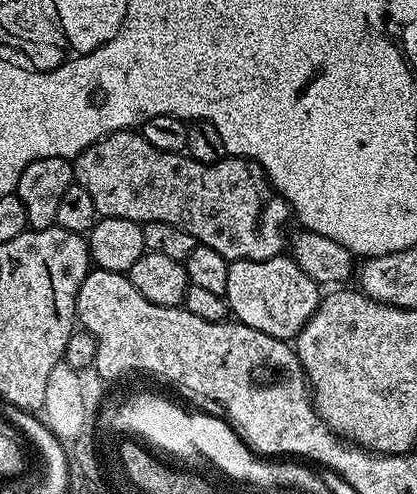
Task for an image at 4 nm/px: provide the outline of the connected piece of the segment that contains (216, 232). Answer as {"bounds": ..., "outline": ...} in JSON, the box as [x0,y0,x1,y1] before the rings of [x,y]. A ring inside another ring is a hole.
{"bounds":[74,129,290,261],"outline":[[[125,129],[123,131],[115,131],[112,135],[107,135],[105,139],[92,143],[82,154],[77,155],[74,160],[74,179],[75,182],[80,184],[82,189],[86,189],[86,193],[90,193],[90,198],[92,198],[96,206],[97,216],[110,219],[122,217],[141,225],[150,221],[166,221],[170,225],[178,225],[182,229],[186,229],[186,233],[193,235],[199,246],[214,249],[214,253],[222,253],[222,257],[229,261],[234,259],[245,259],[246,261],[275,259],[283,252],[280,250],[283,247],[285,250],[286,247],[284,230],[288,227],[288,219],[290,220],[288,202],[273,191],[271,183],[268,182],[268,176],[264,174],[264,170],[260,168],[260,164],[253,163],[243,157],[225,157],[217,163],[194,161],[187,153],[166,153],[162,149],[154,149],[154,145],[150,145],[150,141],[146,141],[135,130]]]}

